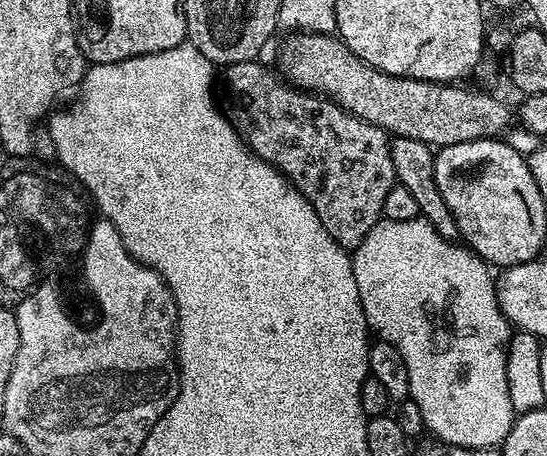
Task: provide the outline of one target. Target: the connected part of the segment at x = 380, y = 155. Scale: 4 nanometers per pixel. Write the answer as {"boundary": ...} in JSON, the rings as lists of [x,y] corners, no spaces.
{"boundary":[[[253,61],[247,63],[231,63],[225,68],[226,73],[226,103],[228,108],[228,118],[230,123],[237,129],[238,134],[242,136],[246,146],[262,158],[265,163],[274,167],[281,175],[285,175],[289,179],[291,185],[304,196],[312,205],[312,209],[316,209],[316,217],[320,217],[320,225],[324,225],[324,229],[328,229],[328,233],[340,246],[353,249],[359,247],[364,241],[364,237],[368,237],[368,233],[383,218],[382,210],[384,209],[384,201],[388,197],[388,193],[396,186],[394,178],[394,166],[392,165],[392,153],[390,152],[391,136],[376,125],[372,125],[368,121],[364,121],[360,117],[356,117],[350,111],[345,111],[339,107],[337,103],[330,102],[329,99],[315,95],[311,92],[301,90],[285,81],[277,74],[274,75],[266,67],[261,67],[261,62]]]}

